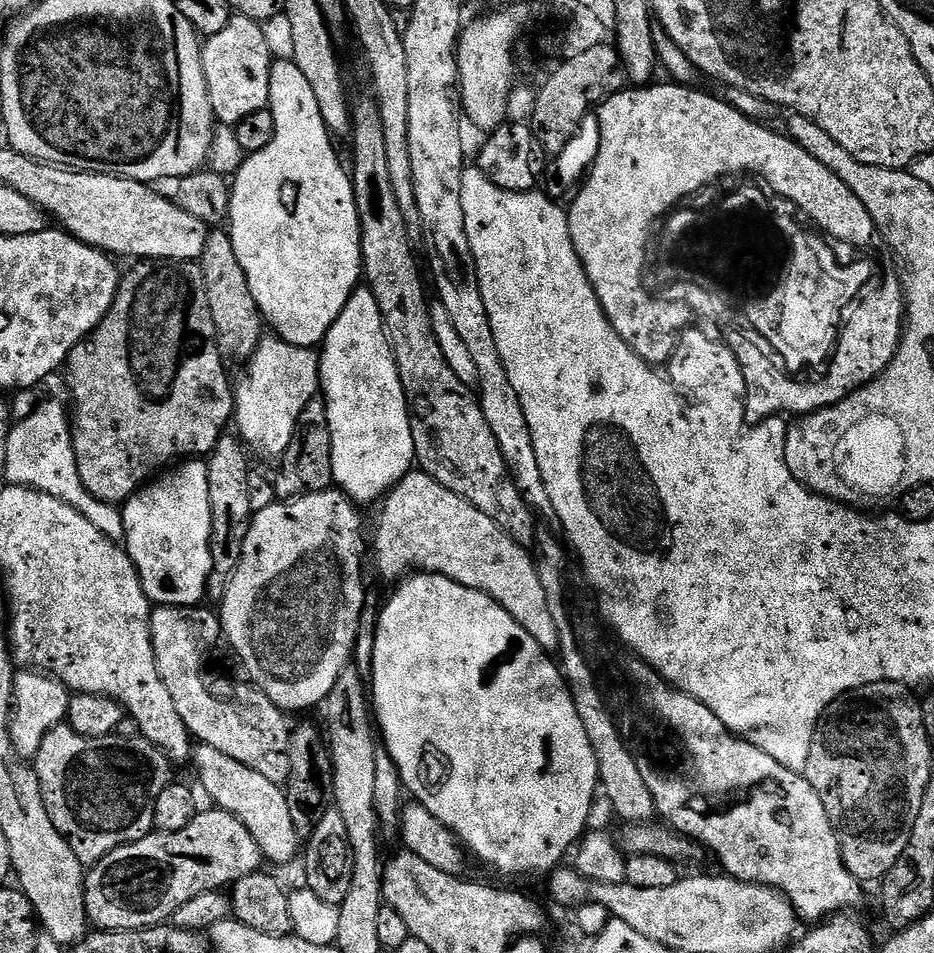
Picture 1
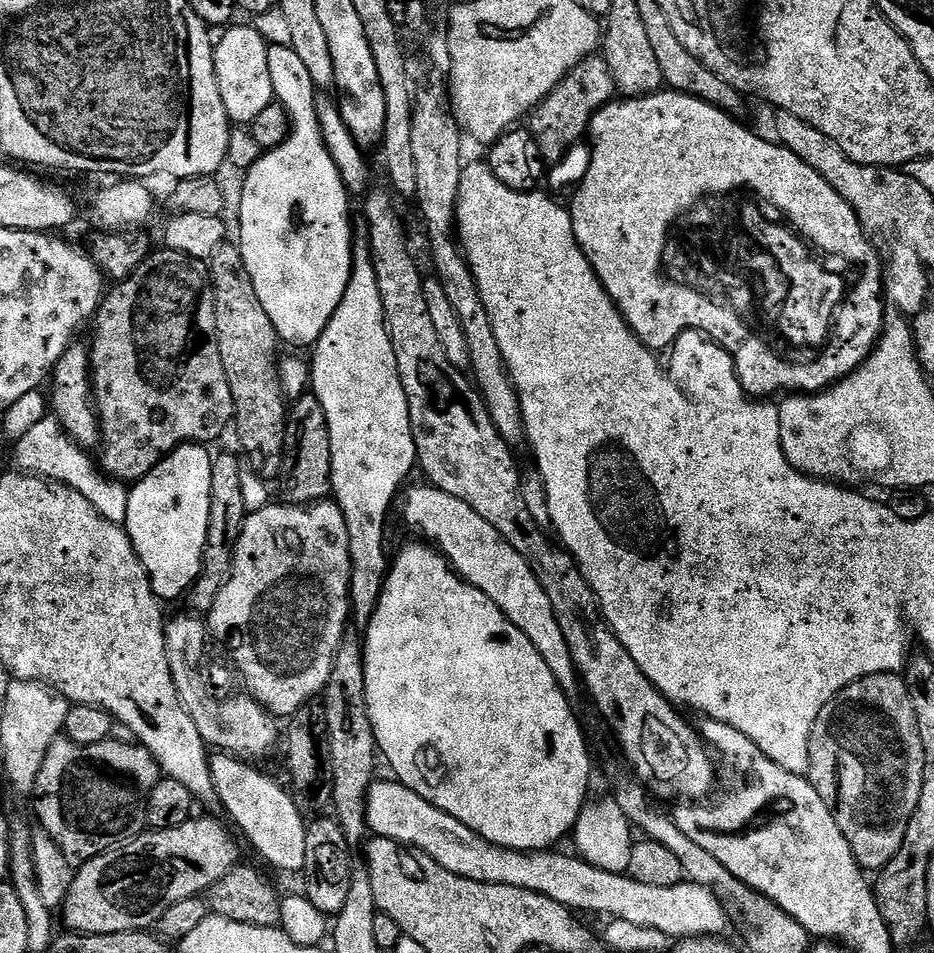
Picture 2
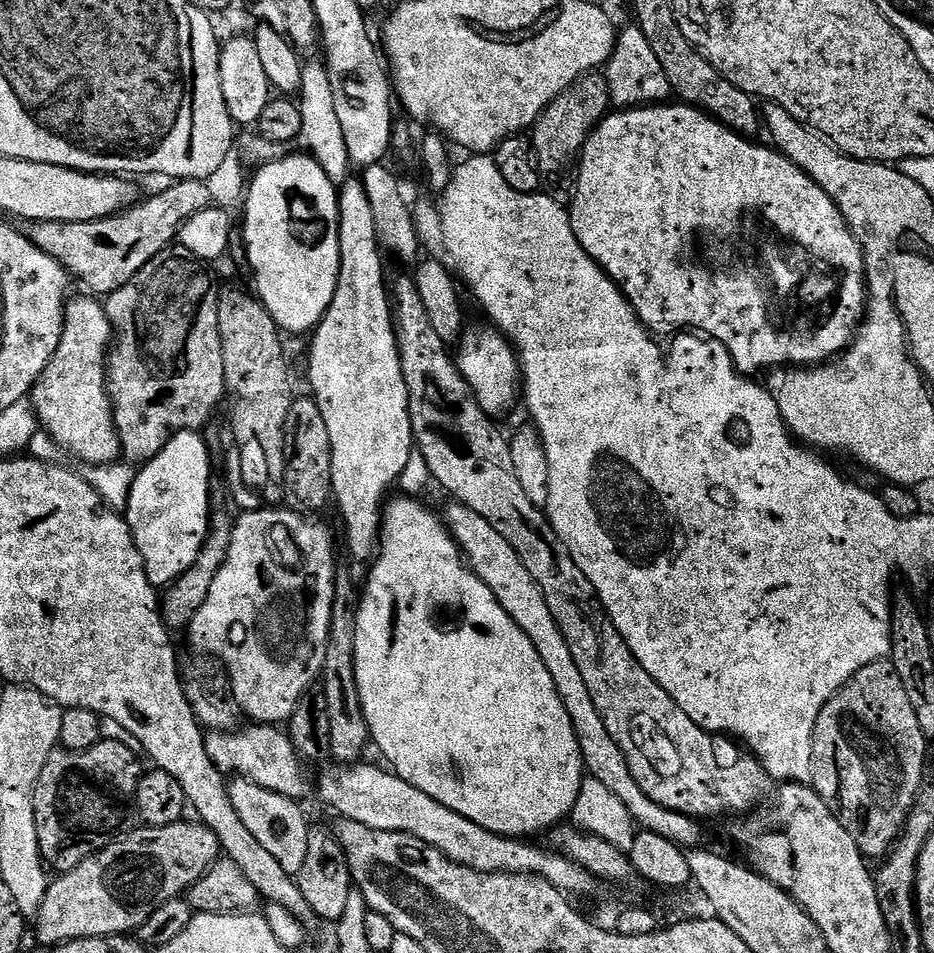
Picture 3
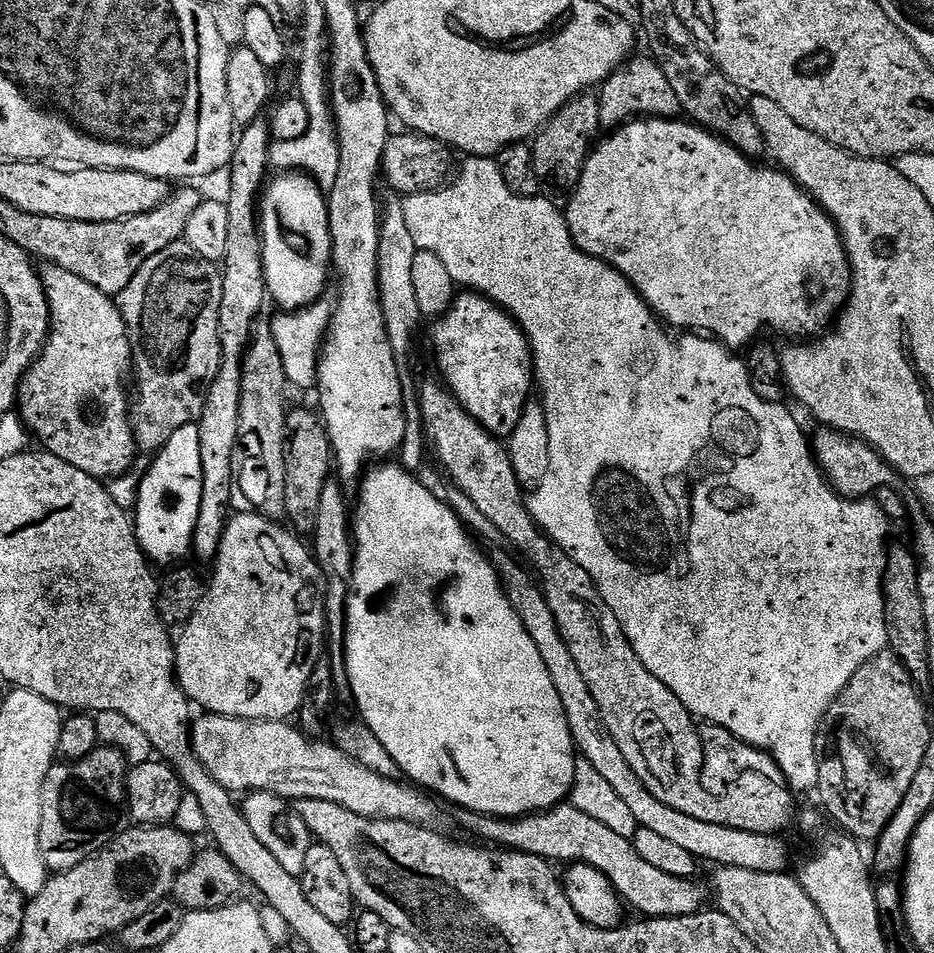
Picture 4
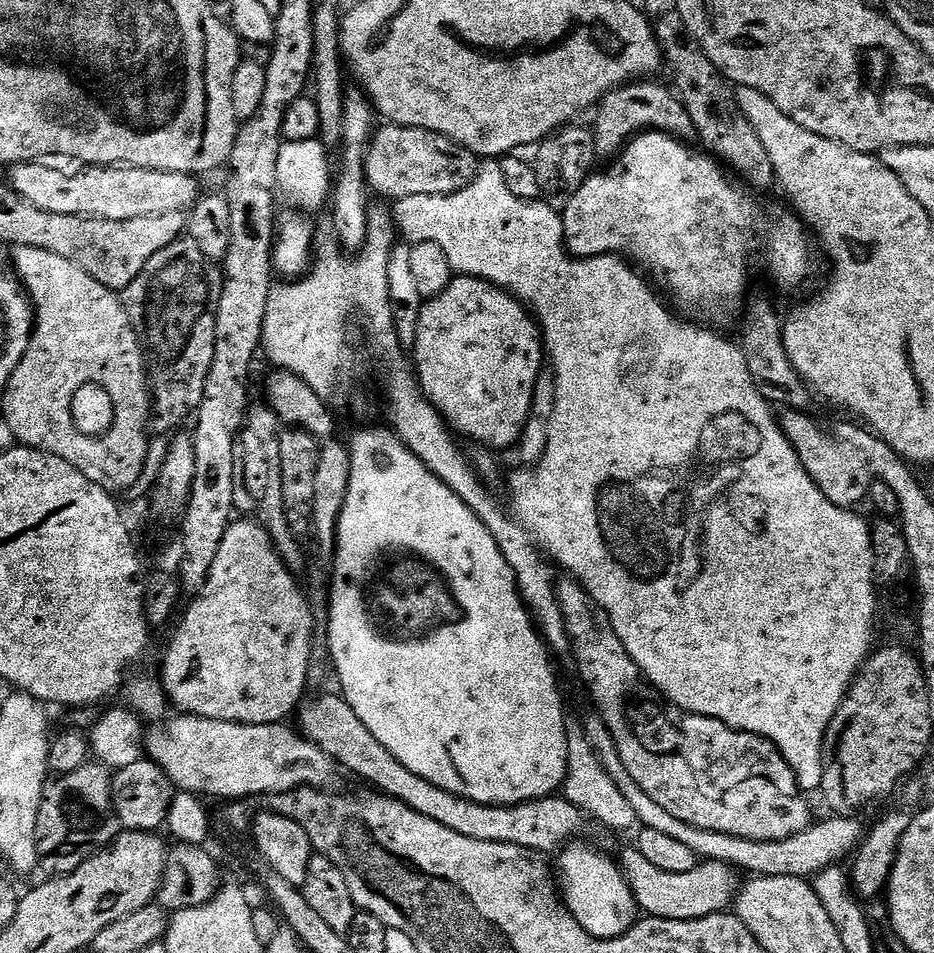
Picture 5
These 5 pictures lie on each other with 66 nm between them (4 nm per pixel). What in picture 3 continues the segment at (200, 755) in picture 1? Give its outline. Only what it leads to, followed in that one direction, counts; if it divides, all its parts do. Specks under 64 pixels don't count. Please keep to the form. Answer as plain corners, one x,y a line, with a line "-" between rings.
236,778
228,784
228,797
234,802
234,810
238,810
238,818
246,825
246,830
278,858
282,870
298,874
302,870
302,862
306,862
306,846
308,845
308,833
310,823
304,817
301,805
297,801
286,798
277,792
266,790
254,782
243,778

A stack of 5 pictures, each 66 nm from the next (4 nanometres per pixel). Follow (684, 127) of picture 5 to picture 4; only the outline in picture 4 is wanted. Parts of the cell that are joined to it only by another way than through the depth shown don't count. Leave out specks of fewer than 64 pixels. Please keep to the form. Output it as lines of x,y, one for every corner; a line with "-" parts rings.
636,54
625,60
621,68
612,71
599,85
601,129
615,130
633,118
676,118
681,115
678,94
674,94
666,74
662,74
655,60
644,56

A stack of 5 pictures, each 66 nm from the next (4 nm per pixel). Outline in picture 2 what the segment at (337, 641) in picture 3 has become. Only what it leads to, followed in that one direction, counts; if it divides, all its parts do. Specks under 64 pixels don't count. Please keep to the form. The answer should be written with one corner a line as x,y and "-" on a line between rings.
348,627
344,631
338,654
332,660
330,678
322,693
326,714
326,737
329,742
330,781
332,783
331,805
335,808
336,821
346,836
349,846
363,845
370,829
367,823
367,793
375,774
374,764
378,761
378,749
374,738
373,724
370,722
368,707
365,702
365,672
363,659
363,643
359,631

